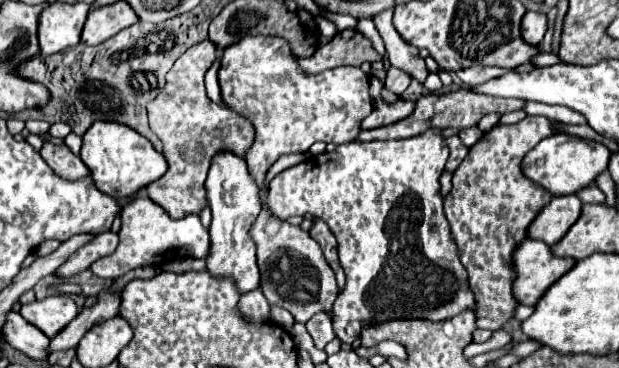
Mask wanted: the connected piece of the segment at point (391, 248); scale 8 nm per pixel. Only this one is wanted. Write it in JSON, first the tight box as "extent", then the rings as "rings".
{"extent":[265,128,475,344],"rings":[[[439,128],[421,136],[391,142],[349,142],[333,154],[325,152],[303,164],[277,174],[267,192],[265,204],[273,218],[313,214],[327,222],[339,244],[339,262],[347,282],[335,300],[333,330],[341,342],[353,344],[365,326],[389,320],[449,320],[463,310],[475,310],[475,296],[469,288],[467,270],[459,260],[457,244],[443,212],[439,178],[449,158],[447,138]]]}

